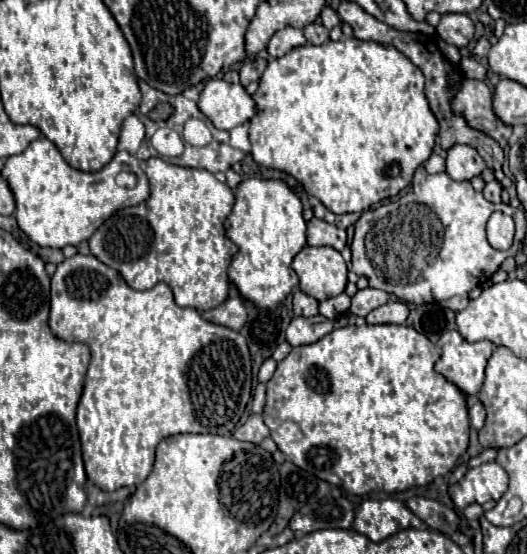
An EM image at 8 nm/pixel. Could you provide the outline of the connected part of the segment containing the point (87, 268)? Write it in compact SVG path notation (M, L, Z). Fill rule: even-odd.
M74 255L70 259L64 259L56 273L52 275L52 293L50 293L50 327L56 337L64 341L80 341L86 343L92 351L92 359L88 365L86 381L84 381L84 391L80 397L76 411L76 424L80 431L80 441L82 441L82 457L84 457L84 467L88 479L100 487L102 491L116 491L120 487L136 487L140 485L152 471L154 461L156 461L156 447L158 443L168 437L168 435L178 435L178 433L212 433L212 435L230 435L234 427L238 425L246 403L250 401L250 383L252 383L252 361L250 361L250 351L244 341L244 337L238 331L232 331L228 327L210 323L202 319L200 311L194 307L178 307L174 303L172 291L166 283L158 283L156 287L148 291L136 291L126 285L126 281L120 277L120 273L108 265L104 265L100 259L94 255Z

